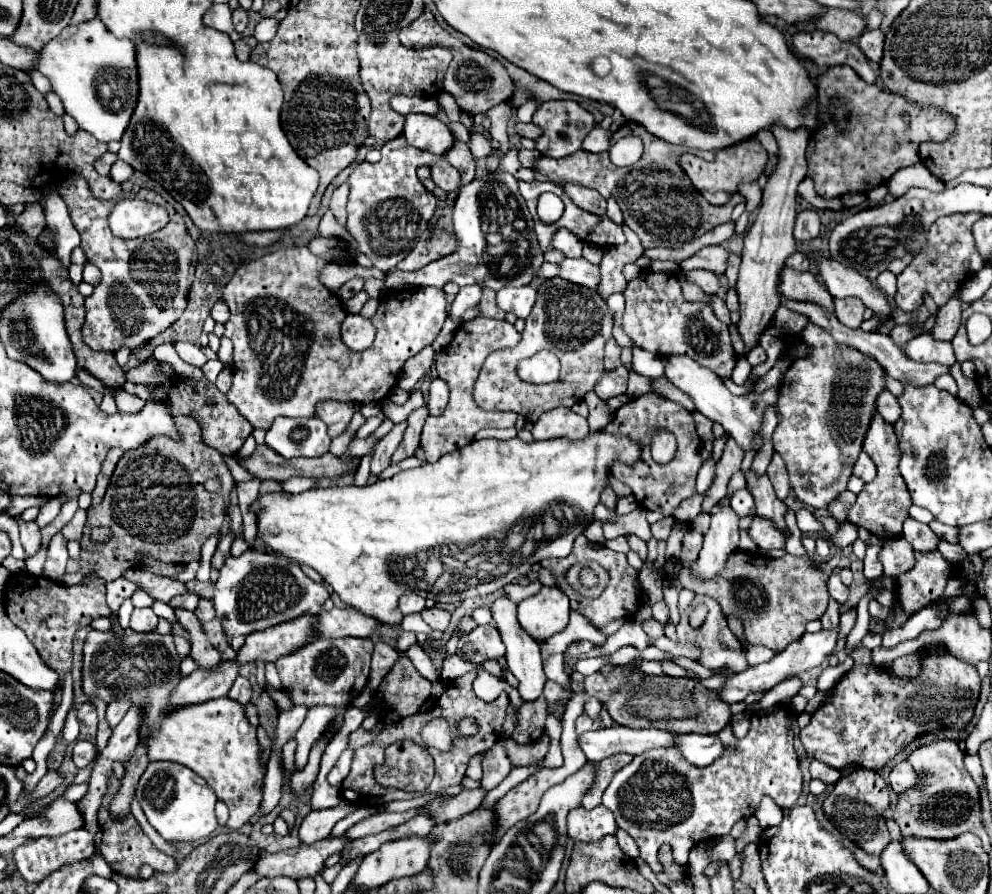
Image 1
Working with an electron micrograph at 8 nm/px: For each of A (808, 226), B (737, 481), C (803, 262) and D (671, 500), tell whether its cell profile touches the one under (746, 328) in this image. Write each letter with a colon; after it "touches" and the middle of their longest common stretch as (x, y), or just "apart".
A: touches (793, 227)
B: apart
C: touches (789, 255)
D: apart

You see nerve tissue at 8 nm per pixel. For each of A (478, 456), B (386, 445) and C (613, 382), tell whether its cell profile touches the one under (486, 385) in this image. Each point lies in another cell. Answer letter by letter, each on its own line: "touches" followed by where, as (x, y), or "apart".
A: apart
B: apart
C: touches (597, 379)

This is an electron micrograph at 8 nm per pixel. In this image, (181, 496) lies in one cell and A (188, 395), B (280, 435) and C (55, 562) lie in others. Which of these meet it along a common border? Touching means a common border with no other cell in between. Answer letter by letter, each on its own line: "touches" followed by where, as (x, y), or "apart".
A: touches (208, 445)
B: apart
C: touches (64, 570)

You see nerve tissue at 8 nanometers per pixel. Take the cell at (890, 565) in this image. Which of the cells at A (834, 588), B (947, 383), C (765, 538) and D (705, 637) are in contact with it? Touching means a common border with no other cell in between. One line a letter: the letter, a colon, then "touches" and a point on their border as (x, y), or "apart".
A: apart
B: apart
C: apart
D: apart

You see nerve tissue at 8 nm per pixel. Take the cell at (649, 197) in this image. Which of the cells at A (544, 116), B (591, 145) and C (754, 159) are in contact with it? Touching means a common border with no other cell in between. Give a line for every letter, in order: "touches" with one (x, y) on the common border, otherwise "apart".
A: touches (561, 157)
B: touches (592, 152)
C: touches (696, 187)

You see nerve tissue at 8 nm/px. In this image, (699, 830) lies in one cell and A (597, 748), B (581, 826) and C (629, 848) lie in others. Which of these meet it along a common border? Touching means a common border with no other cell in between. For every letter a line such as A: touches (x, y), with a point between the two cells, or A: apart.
A: touches (655, 748)
B: touches (612, 815)
C: touches (632, 839)

